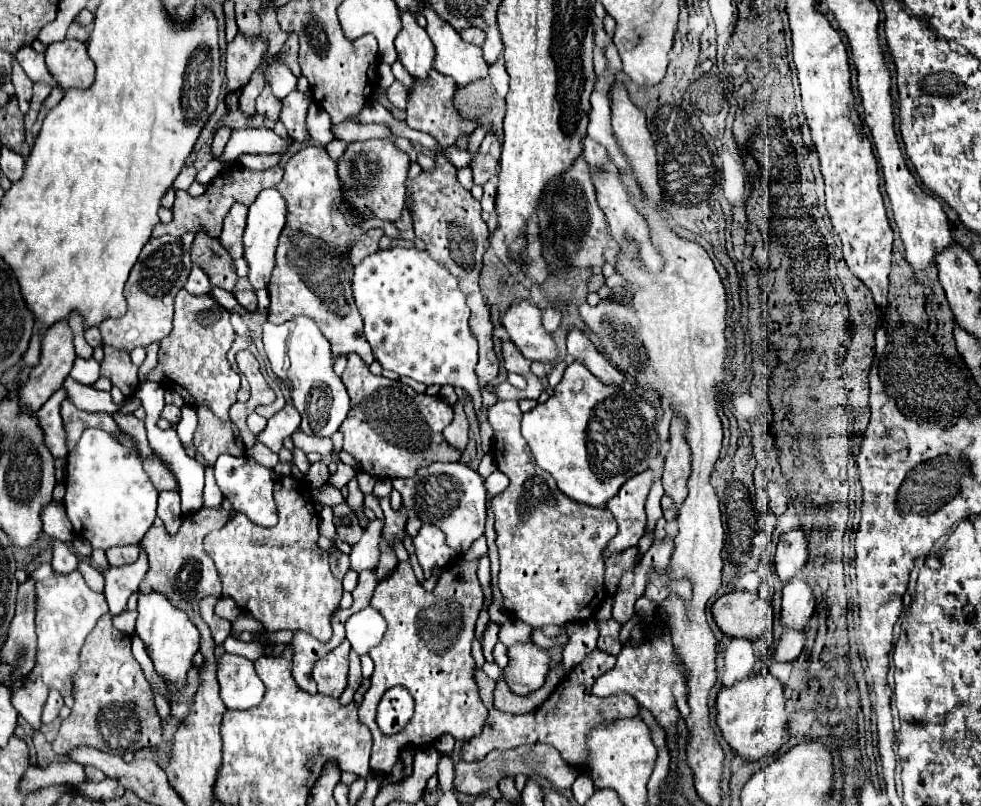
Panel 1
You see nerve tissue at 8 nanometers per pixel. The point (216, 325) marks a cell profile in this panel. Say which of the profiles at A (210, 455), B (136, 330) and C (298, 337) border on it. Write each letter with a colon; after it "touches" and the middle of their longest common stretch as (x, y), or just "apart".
A: touches (213, 412)
B: touches (173, 314)
C: apart

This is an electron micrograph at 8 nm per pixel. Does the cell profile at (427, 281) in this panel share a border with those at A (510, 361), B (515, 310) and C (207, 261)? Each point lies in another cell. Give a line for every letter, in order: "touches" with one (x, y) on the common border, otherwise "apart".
A: apart
B: apart
C: apart

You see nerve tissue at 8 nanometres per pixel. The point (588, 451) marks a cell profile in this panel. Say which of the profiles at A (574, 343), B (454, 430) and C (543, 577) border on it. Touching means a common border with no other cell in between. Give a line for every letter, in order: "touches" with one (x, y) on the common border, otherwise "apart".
A: touches (596, 375)
B: apart
C: touches (550, 473)

